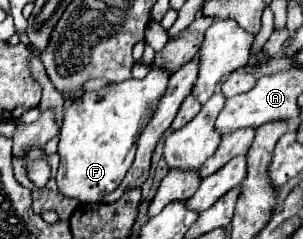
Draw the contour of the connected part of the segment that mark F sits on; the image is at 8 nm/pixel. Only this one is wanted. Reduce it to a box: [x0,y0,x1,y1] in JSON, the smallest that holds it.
[56,69,170,203]

